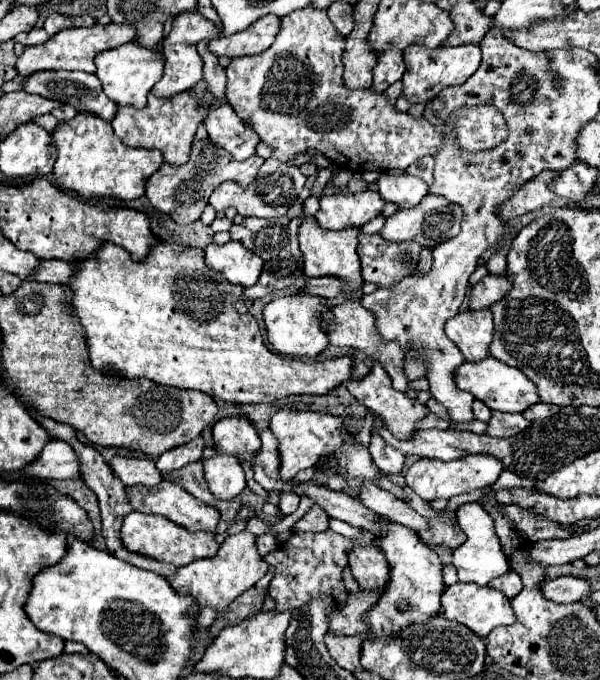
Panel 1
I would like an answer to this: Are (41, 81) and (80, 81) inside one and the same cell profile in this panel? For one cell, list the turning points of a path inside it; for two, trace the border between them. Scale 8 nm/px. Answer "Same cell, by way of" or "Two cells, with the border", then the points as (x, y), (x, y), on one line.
Same cell, by way of (62, 75)

